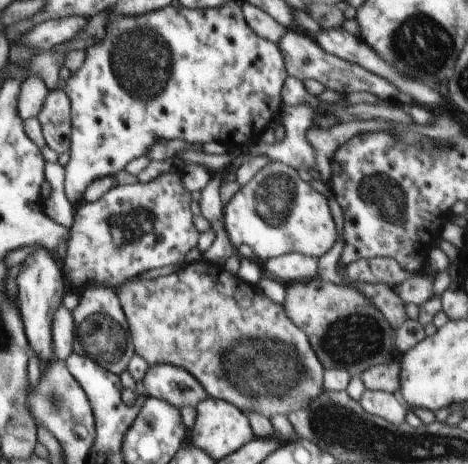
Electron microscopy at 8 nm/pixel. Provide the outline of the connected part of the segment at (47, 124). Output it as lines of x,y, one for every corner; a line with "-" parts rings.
61,85
49,91
37,118
41,123
46,144
58,155
69,152
73,144
73,107

